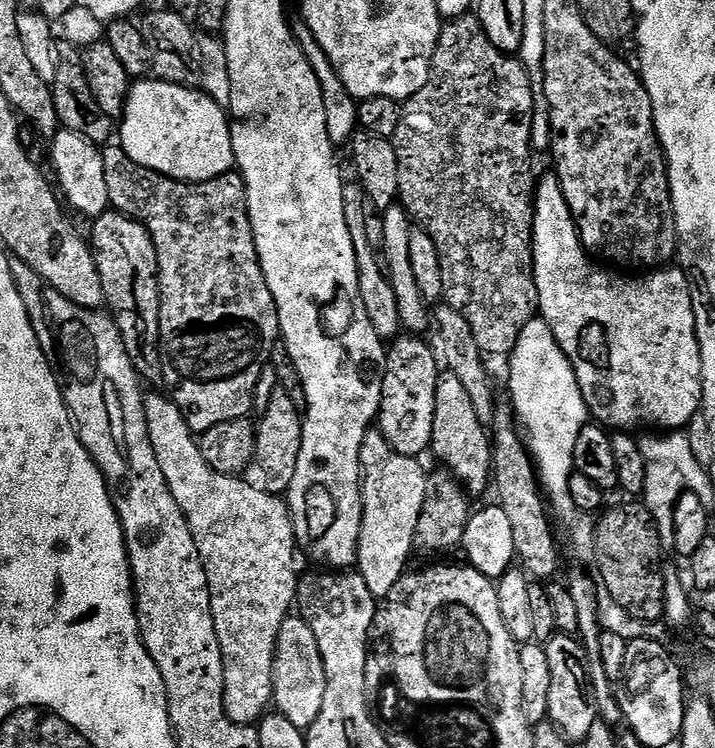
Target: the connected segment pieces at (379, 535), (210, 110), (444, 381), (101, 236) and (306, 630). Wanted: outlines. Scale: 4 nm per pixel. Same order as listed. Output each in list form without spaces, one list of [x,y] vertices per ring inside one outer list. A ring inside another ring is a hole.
[[[395,454],[389,457],[389,460],[380,460],[363,469],[360,489],[364,499],[364,517],[356,564],[370,594],[377,598],[386,598],[409,567],[408,555],[414,552],[416,527],[422,514],[428,481],[426,468],[419,464],[419,459]]]
[[[140,78],[128,90],[123,117],[118,124],[118,144],[138,166],[154,170],[172,180],[200,184],[233,171],[236,155],[232,149],[232,129],[229,117],[221,105],[215,104],[199,87],[171,84],[157,78]]]
[[[447,370],[439,373],[437,382],[430,452],[444,463],[441,465],[451,472],[473,497],[489,491],[490,481],[493,479],[492,441],[486,425],[478,420],[474,403],[462,386],[461,379]]]
[[[115,210],[104,212],[93,224],[90,247],[100,276],[105,305],[114,314],[130,312],[134,308],[139,272],[156,272],[156,247],[144,226]]]
[[[289,616],[280,627],[276,639],[276,665],[273,668],[274,704],[279,713],[290,719],[294,726],[306,730],[318,716],[325,694],[325,666],[314,632],[300,616]]]

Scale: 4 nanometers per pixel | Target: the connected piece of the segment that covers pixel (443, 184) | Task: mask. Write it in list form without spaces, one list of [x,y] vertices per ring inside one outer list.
[[[475,15],[459,16],[456,20],[447,21],[441,27],[440,37],[432,55],[432,69],[426,86],[418,90],[410,99],[403,101],[400,113],[400,125],[392,145],[398,154],[399,203],[416,219],[415,223],[428,232],[437,247],[441,260],[442,282],[444,283],[443,299],[450,307],[462,314],[473,331],[477,346],[482,353],[489,356],[507,357],[518,342],[522,330],[537,315],[536,277],[532,274],[532,214],[534,211],[534,176],[528,169],[528,159],[532,156],[532,84],[528,81],[528,72],[511,55],[499,52],[484,33]]]

